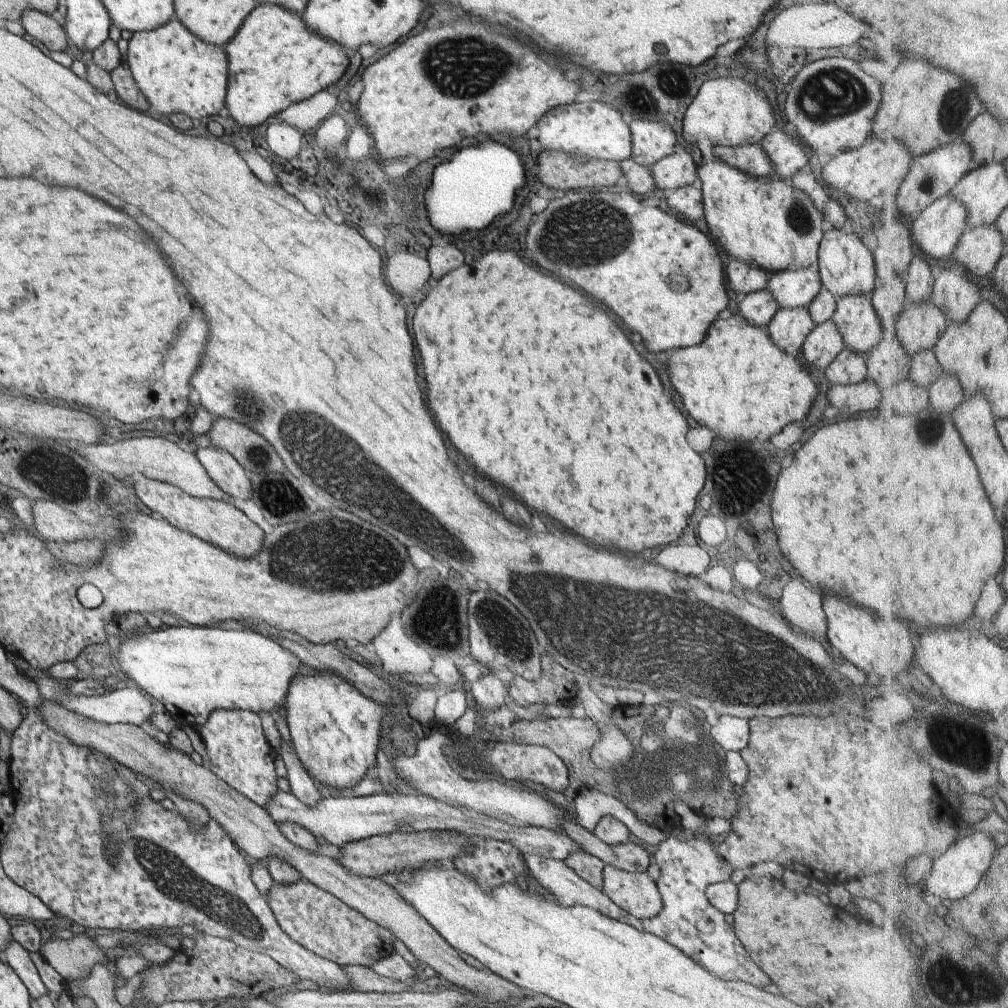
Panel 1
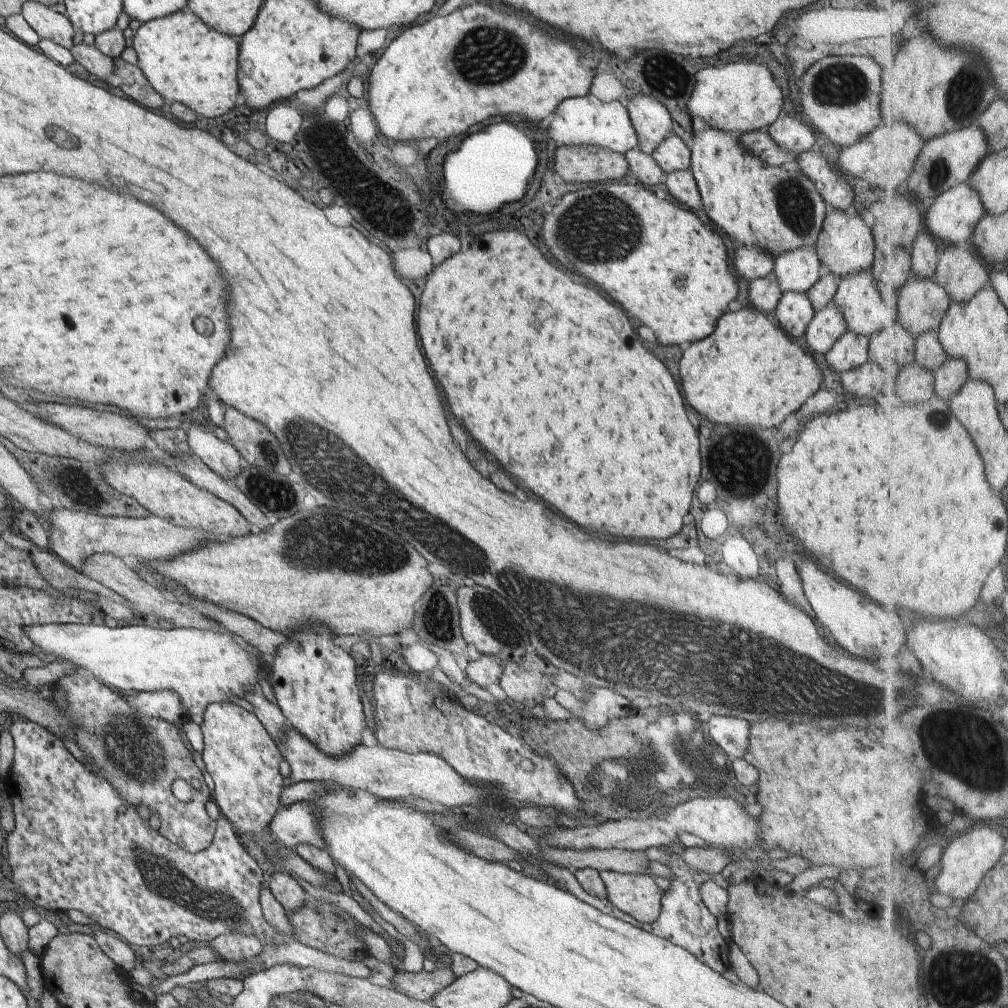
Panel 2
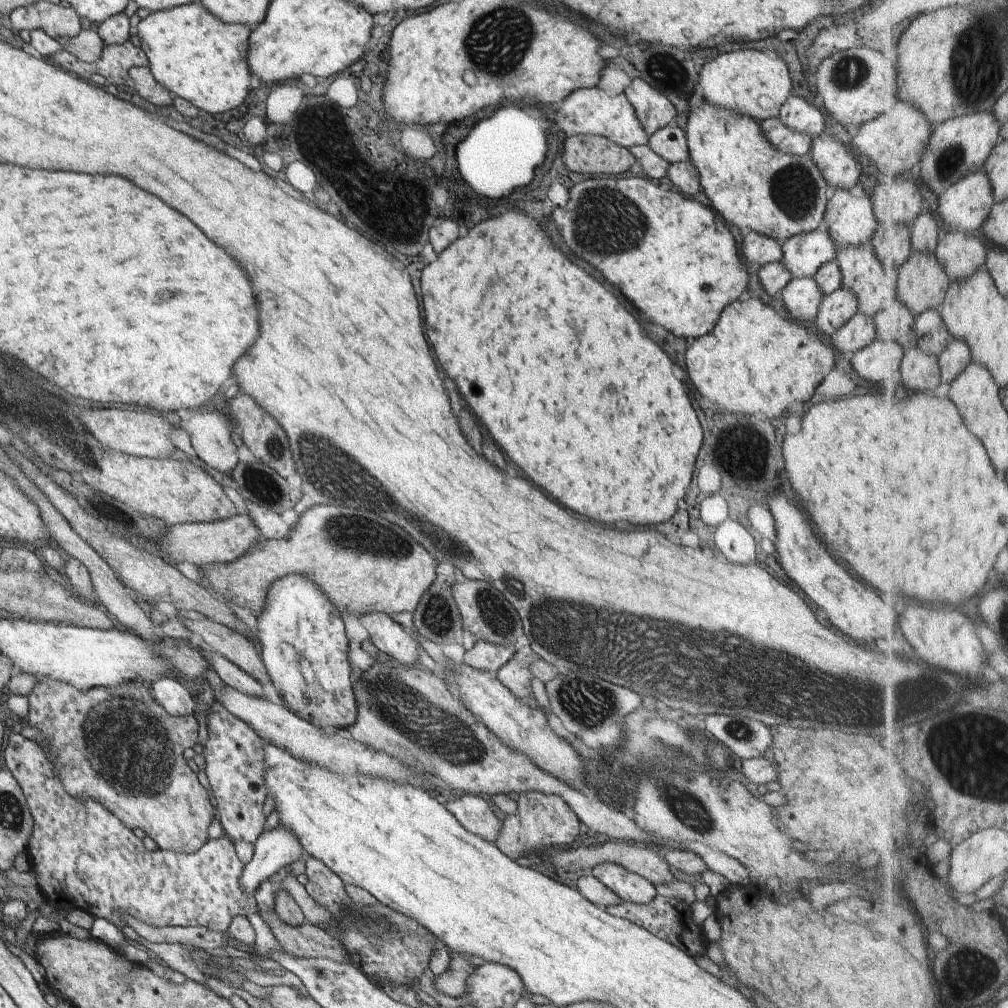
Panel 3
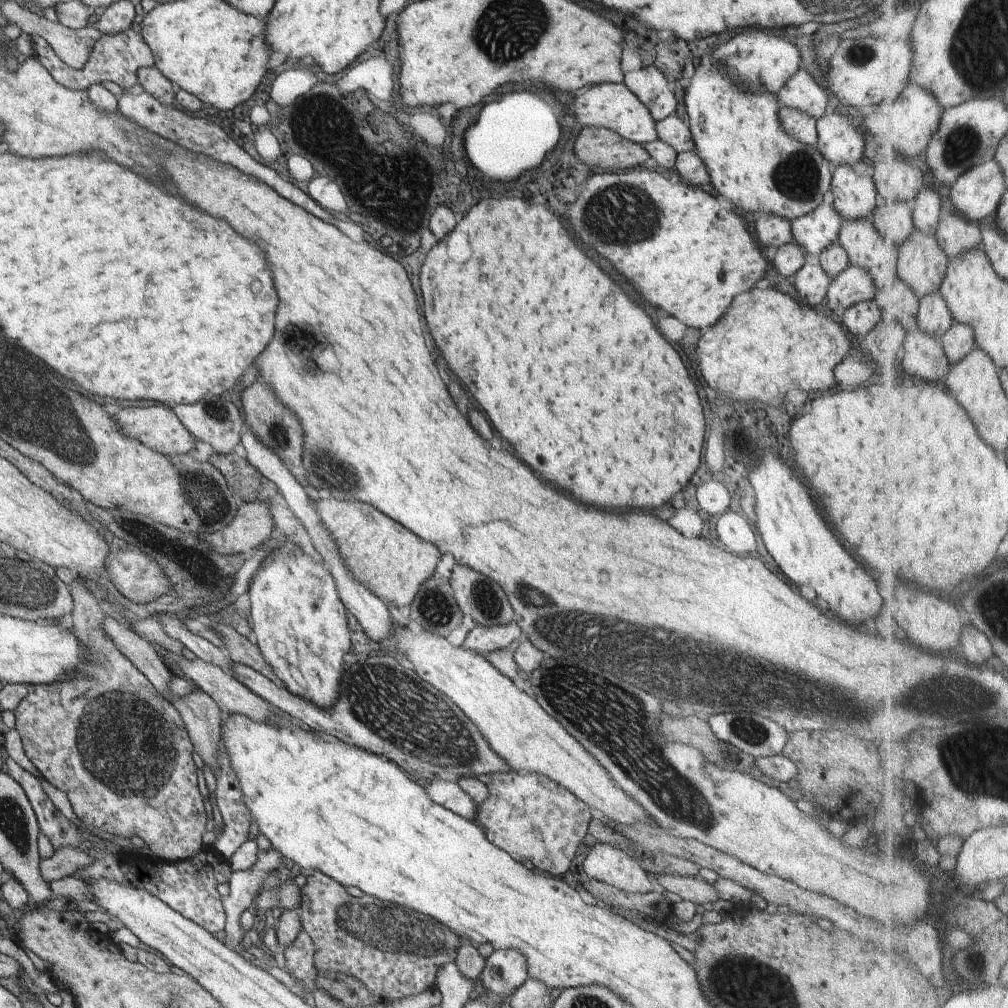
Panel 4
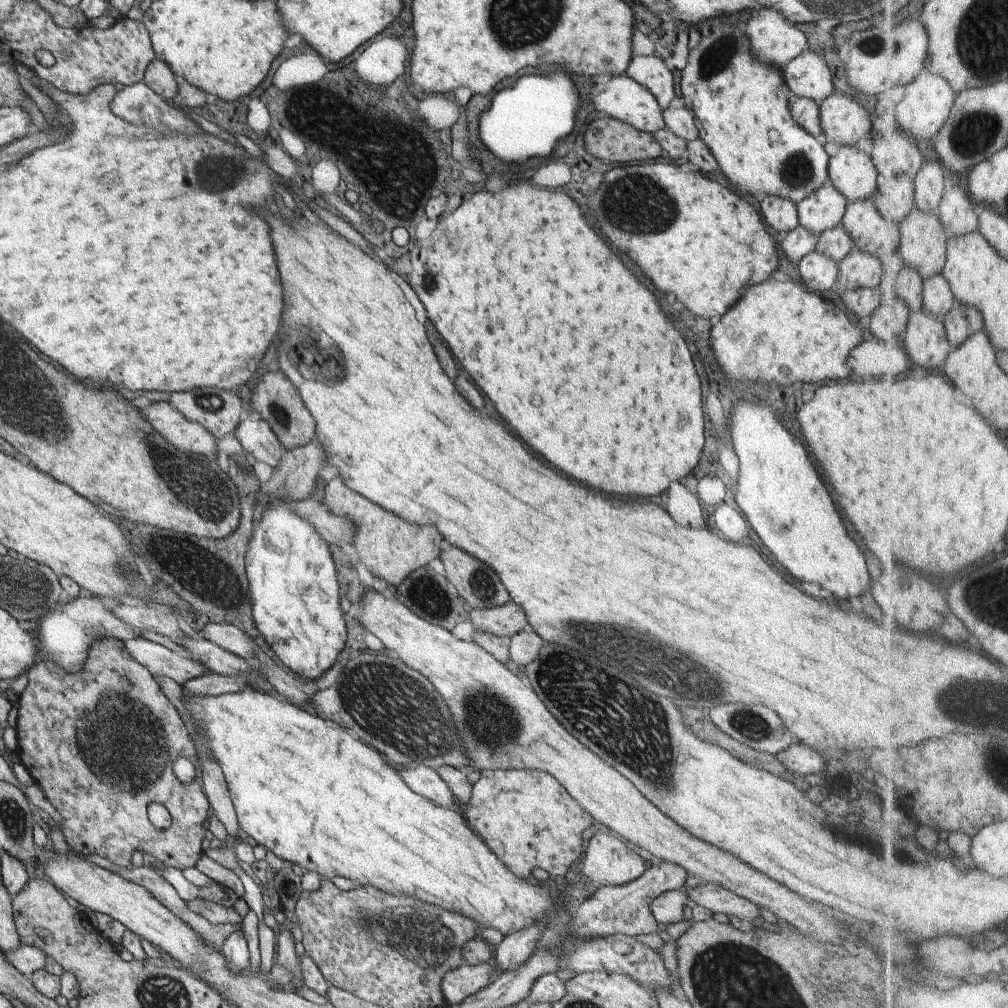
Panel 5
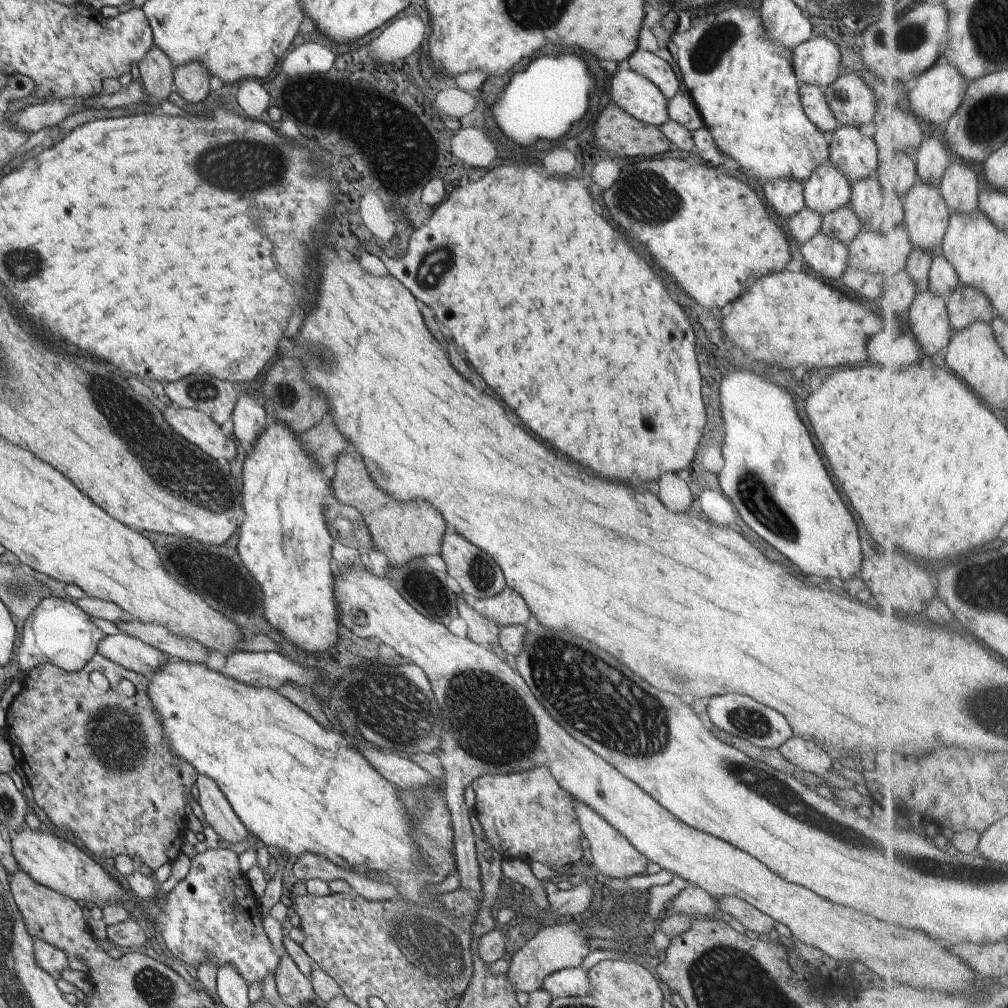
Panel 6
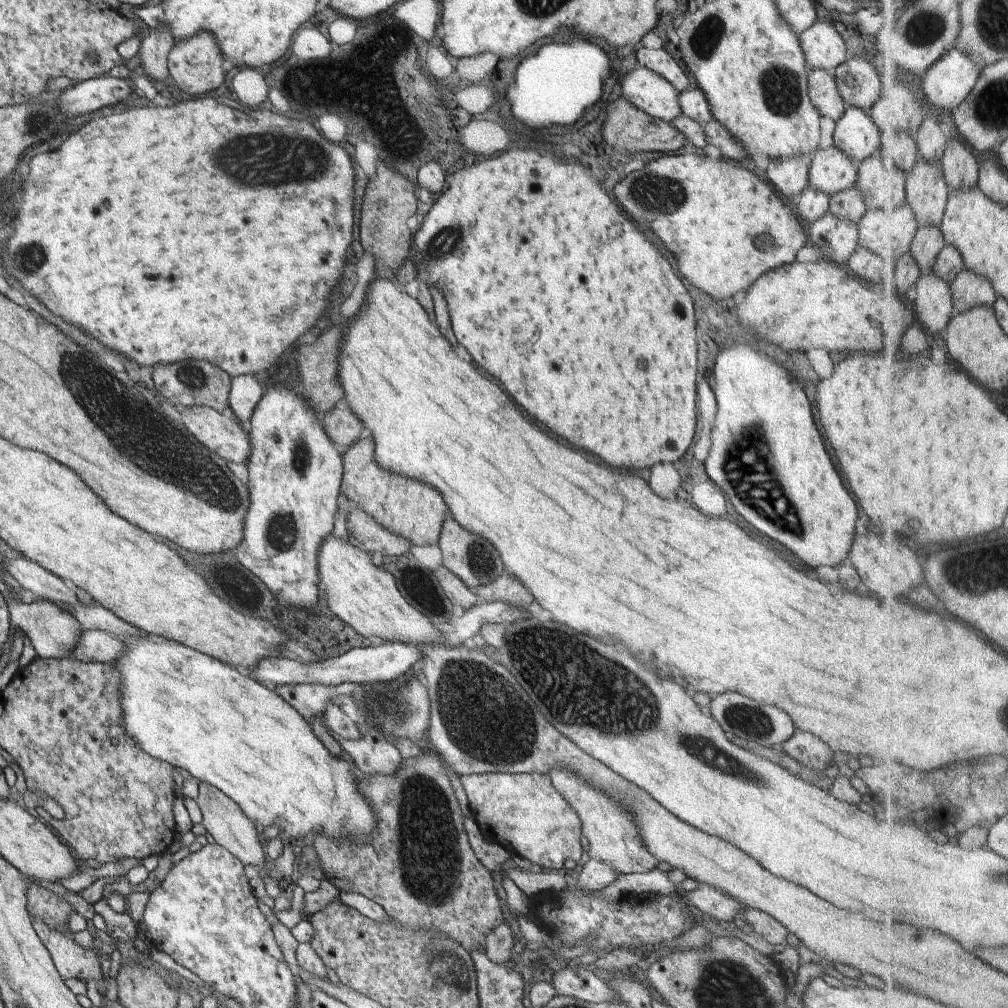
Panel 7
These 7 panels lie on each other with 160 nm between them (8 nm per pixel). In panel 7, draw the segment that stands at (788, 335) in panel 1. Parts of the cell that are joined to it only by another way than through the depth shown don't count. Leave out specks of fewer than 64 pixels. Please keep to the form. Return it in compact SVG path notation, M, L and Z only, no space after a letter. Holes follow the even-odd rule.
M826 213L810 225L809 238L820 256L838 264L847 264L859 246L857 224Z

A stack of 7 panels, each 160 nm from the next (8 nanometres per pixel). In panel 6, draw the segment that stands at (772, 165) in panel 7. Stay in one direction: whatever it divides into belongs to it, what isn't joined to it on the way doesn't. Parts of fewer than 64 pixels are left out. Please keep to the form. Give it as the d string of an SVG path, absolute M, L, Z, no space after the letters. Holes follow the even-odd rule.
M792 179L768 181L762 192L765 192L766 202L780 218L790 218L805 207L802 184Z

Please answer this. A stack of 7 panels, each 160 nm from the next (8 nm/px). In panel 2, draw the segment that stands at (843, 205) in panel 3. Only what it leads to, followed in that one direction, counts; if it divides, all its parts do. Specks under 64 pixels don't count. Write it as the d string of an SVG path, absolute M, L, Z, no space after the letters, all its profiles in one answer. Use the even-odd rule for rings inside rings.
M851 208L849 210L830 209L814 248L820 256L824 269L832 272L837 278L858 274L858 272L869 272L876 250L870 220Z

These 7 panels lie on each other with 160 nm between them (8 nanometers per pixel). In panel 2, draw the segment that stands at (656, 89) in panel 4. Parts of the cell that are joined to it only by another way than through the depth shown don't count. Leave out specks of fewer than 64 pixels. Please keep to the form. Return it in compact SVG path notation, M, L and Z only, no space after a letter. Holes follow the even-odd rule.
M640 93L629 100L627 110L640 150L652 155L656 146L673 132L670 113L658 100Z

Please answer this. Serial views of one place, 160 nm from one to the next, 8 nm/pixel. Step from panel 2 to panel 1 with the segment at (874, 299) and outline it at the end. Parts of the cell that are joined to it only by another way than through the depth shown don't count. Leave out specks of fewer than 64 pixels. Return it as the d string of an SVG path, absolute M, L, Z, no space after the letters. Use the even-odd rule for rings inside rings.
M844 295L837 299L833 322L845 348L868 353L883 337L896 337L897 329L884 326L873 307L872 295Z

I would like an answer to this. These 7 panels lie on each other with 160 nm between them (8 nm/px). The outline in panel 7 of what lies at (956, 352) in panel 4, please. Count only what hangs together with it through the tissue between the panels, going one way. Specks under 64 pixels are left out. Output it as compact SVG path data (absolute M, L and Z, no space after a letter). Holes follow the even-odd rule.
M970 269L962 272L952 283L958 314L984 305L994 308L1001 297L990 279Z

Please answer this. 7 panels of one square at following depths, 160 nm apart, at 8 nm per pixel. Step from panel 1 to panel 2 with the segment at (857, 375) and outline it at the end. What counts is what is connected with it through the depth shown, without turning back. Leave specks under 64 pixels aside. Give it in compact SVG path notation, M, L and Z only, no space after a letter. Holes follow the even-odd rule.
M847 331L832 346L832 350L825 355L825 359L835 372L842 374L852 368L863 366L869 360L868 348L868 337Z

